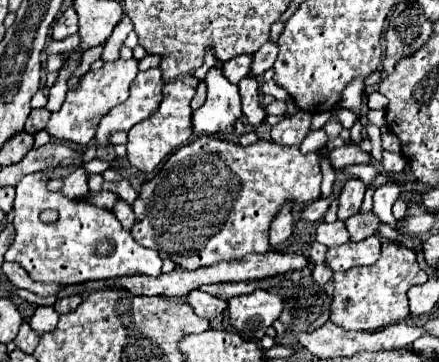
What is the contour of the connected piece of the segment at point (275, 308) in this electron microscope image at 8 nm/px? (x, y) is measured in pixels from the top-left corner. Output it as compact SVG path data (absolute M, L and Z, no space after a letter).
M262 289L228 301L230 325L246 341L260 341L266 335L266 329L280 317L282 309L282 297Z

